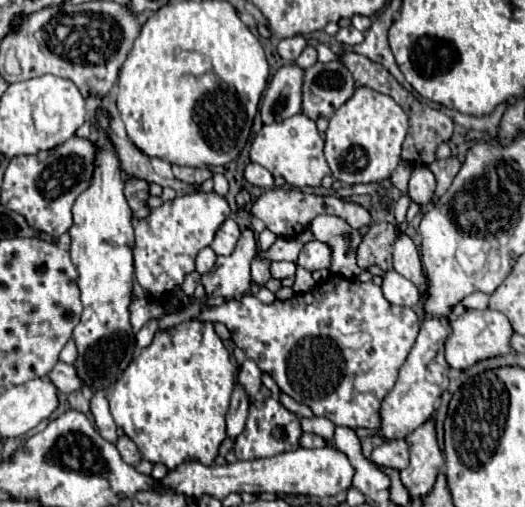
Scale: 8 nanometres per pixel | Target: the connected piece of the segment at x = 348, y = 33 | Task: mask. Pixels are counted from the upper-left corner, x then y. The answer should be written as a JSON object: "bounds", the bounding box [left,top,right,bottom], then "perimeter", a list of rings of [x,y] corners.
{"bounds":[335,26,363,44],"perimeter":[[[347,26],[347,28],[339,28],[339,32],[335,34],[335,40],[343,42],[343,44],[359,44],[363,40],[363,34],[357,28]]]}

